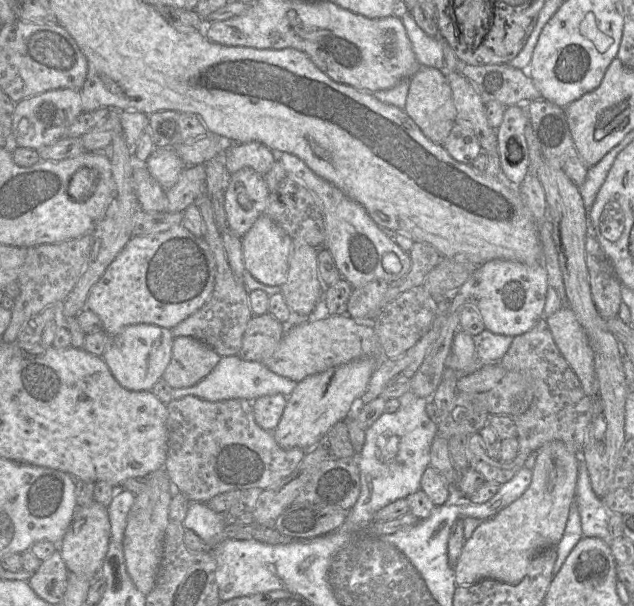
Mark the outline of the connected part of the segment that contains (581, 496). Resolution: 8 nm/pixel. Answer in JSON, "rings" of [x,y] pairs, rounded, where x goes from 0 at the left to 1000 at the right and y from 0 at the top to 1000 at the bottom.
{"rings":[[[916,746],[916,757],[912,764],[912,785],[910,785],[910,797],[909,797],[909,810],[907,810],[907,830],[912,835],[915,853],[916,853],[916,871],[918,871],[918,881],[920,886],[940,886],[953,891],[956,896],[961,898],[964,894],[964,888],[959,876],[959,861],[962,855],[962,842],[951,832],[948,822],[945,822],[935,810],[932,804],[932,795],[929,789],[929,781],[926,776],[926,769],[918,756],[918,746]]]}

